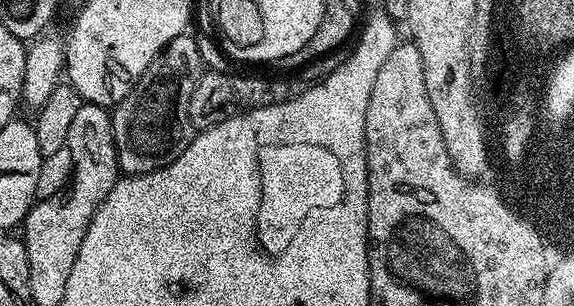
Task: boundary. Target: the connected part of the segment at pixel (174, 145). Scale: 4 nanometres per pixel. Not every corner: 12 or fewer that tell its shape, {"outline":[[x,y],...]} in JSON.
{"outline":[[184,33],[111,116],[124,176],[191,144],[189,93],[205,64]]}

